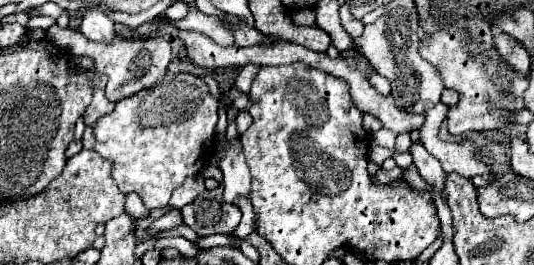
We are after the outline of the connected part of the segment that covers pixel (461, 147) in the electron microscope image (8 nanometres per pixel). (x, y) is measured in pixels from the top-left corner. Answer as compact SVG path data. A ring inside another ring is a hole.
M438 102L436 106L424 112L426 122L420 128L420 142L424 144L424 148L442 162L446 174L456 172L468 180L478 174L484 178L492 178L492 166L486 162L488 156L478 150L474 140L442 142L438 138L438 130L442 126L442 120L446 118L446 110L448 106Z

